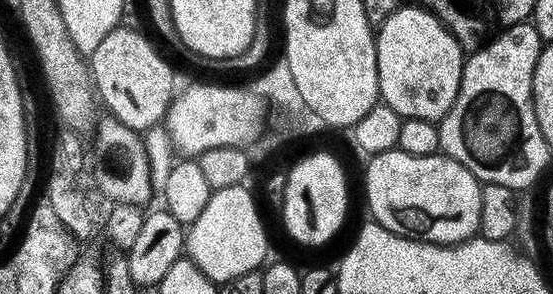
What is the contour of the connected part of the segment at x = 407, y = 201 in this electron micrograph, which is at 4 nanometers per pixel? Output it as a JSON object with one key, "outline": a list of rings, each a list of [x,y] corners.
{"outline":[[[394,149],[374,154],[368,161],[370,163],[365,167],[365,187],[363,187],[363,194],[368,199],[372,199],[373,209],[380,216],[381,223],[388,224],[388,227],[392,228],[396,235],[406,235],[409,239],[422,239],[424,243],[452,245],[455,243],[465,243],[468,239],[474,238],[480,232],[481,190],[483,184],[481,180],[474,177],[467,168],[456,163],[454,159],[450,159],[441,153],[427,156],[412,156],[411,153]]]}

